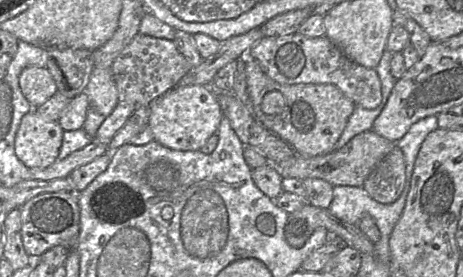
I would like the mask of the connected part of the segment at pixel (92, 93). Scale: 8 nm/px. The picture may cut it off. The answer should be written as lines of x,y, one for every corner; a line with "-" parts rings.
94,67
83,93
88,96
91,108
108,117
119,103
119,95
111,69

